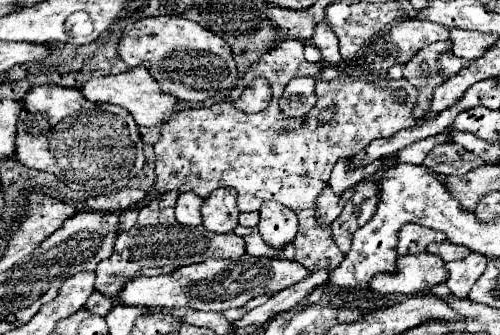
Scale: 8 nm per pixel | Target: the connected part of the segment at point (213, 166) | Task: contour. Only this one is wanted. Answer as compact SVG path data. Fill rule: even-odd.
M283 38L275 44L275 48L265 52L261 56L261 60L255 62L249 68L249 72L243 76L243 82L251 82L251 78L257 78L257 76L265 76L271 82L273 100L263 112L245 114L245 112L233 108L229 98L215 102L211 106L181 110L181 112L171 114L171 118L161 128L159 140L155 142L155 172L157 172L155 188L159 194L163 194L167 190L179 190L179 192L195 192L197 196L207 198L215 188L225 186L225 188L235 188L239 192L239 210L241 212L257 210L265 200L279 200L281 204L291 208L299 218L299 230L293 240L293 244L295 244L293 260L303 264L309 272L315 272L319 268L333 270L345 258L343 252L339 252L339 248L335 248L335 242L331 238L331 226L321 226L321 224L317 224L317 218L315 218L315 198L327 186L329 174L331 174L335 162L339 158L351 158L351 154L357 154L375 138L389 138L395 132L413 126L415 124L413 102L417 100L415 86L411 86L405 78L385 80L385 78L365 78L365 76L355 78L355 76L339 74L331 82L323 80L323 84L317 84L317 104L307 116L283 118L279 112L277 100L283 94L289 80L293 80L295 76L313 76L319 68L321 68L321 64L311 64L305 60L303 44L299 40ZM395 90L405 90L407 96L403 100L399 100L393 94ZM327 108L331 108L335 112L333 120L327 124L319 124L317 116L321 110L327 110Z

